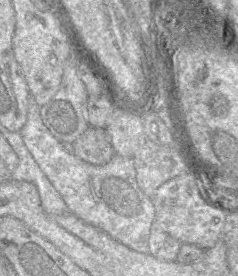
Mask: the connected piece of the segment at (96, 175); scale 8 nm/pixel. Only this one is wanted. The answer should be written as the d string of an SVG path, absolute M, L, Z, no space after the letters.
M30 94L27 119L19 133L39 168L65 201L68 211L132 250L149 253L149 236L156 210L152 198L137 183L133 157L114 154L104 165L83 161L74 154L73 143L61 142L46 127L40 108Z

